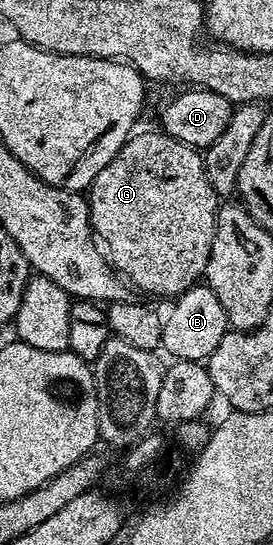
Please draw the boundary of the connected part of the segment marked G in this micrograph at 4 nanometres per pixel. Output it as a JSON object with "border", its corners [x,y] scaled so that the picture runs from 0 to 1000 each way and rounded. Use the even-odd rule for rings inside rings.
{"border":[[[590,240],[495,242],[462,257],[454,270],[440,270],[410,299],[352,321],[322,349],[322,367],[333,422],[366,437],[407,488],[487,528],[495,523],[520,538],[634,549],[711,525],[751,503],[799,407],[806,358],[762,328],[755,297],[729,275]]]}

